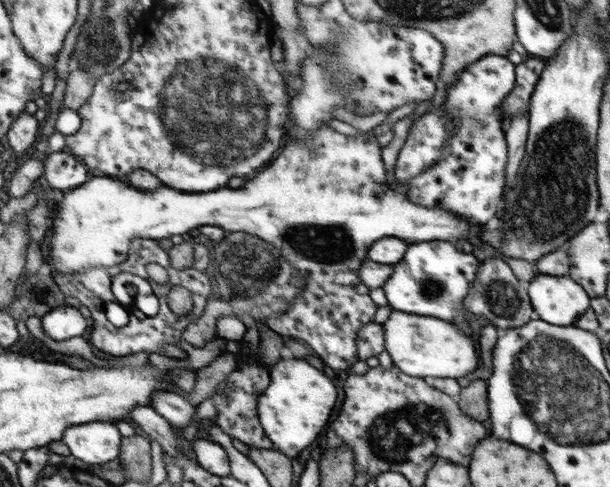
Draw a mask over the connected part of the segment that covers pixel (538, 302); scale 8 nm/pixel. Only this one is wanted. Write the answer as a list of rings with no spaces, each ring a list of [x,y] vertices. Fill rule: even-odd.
[[[538,275],[528,285],[534,311],[553,325],[575,325],[589,309],[589,295],[568,276]]]

